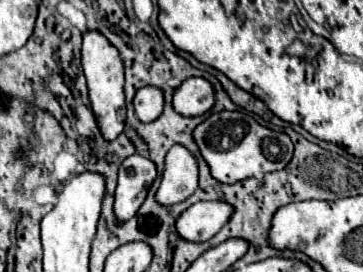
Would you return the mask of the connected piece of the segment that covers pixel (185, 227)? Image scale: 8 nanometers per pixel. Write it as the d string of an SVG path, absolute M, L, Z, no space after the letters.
M199 201L181 213L175 227L187 241L209 241L231 219L233 205L225 201Z

